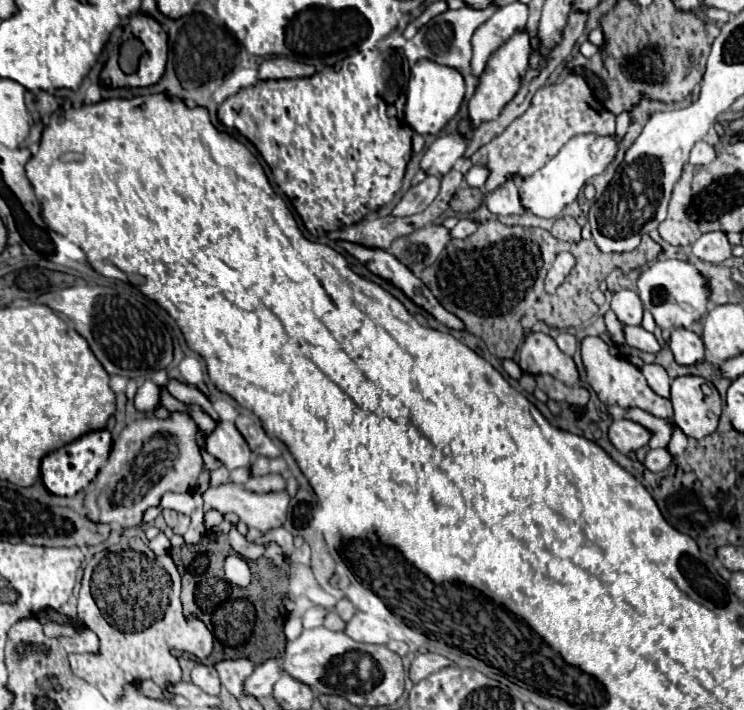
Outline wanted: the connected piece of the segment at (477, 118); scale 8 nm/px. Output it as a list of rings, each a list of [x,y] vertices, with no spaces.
[[[517,32],[515,36],[509,38],[509,42],[505,42],[489,60],[487,66],[483,70],[483,74],[479,76],[479,84],[475,88],[475,94],[469,100],[469,108],[467,108],[467,116],[469,116],[469,124],[471,128],[479,128],[479,124],[495,120],[501,110],[505,108],[505,104],[515,96],[515,92],[519,90],[521,84],[521,76],[527,70],[529,64],[529,36],[527,32]]]

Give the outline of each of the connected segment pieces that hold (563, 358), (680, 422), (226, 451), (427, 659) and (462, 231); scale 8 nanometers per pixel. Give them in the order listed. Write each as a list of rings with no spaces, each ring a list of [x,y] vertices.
[[[529,334],[519,350],[519,366],[527,374],[549,374],[557,380],[561,380],[567,386],[573,386],[579,382],[579,372],[571,356],[563,354],[559,356],[559,348],[555,340],[547,334]]]
[[[677,376],[671,382],[671,404],[673,404],[673,422],[691,438],[705,438],[711,432],[715,432],[717,422],[719,422],[719,414],[721,414],[721,400],[719,400],[719,392],[717,388],[699,378],[699,376]]]
[[[219,420],[215,430],[205,438],[205,450],[221,460],[229,470],[249,466],[251,450],[233,422]]]
[[[417,654],[411,662],[411,668],[409,668],[409,678],[413,684],[417,684],[419,680],[427,678],[431,672],[437,672],[445,666],[449,666],[451,662],[445,658],[445,656],[439,656],[439,654]]]
[[[461,218],[461,220],[457,222],[457,226],[449,230],[449,234],[451,234],[453,238],[467,238],[471,232],[475,232],[475,228],[477,228],[477,226],[475,226],[469,218]]]

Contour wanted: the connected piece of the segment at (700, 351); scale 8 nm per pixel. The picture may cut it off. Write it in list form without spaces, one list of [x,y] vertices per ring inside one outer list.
[[[675,328],[669,338],[669,348],[678,364],[697,364],[705,360],[703,340],[685,328]]]

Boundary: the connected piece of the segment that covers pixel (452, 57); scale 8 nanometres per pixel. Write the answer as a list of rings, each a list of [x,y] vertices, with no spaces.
[[[491,4],[484,10],[476,10],[471,6],[465,6],[461,10],[447,10],[435,18],[431,18],[419,32],[407,40],[405,44],[405,56],[409,64],[413,64],[419,58],[429,58],[435,60],[437,64],[447,64],[457,70],[469,70],[469,60],[471,60],[471,36],[483,20],[490,18],[497,10],[498,6]]]

